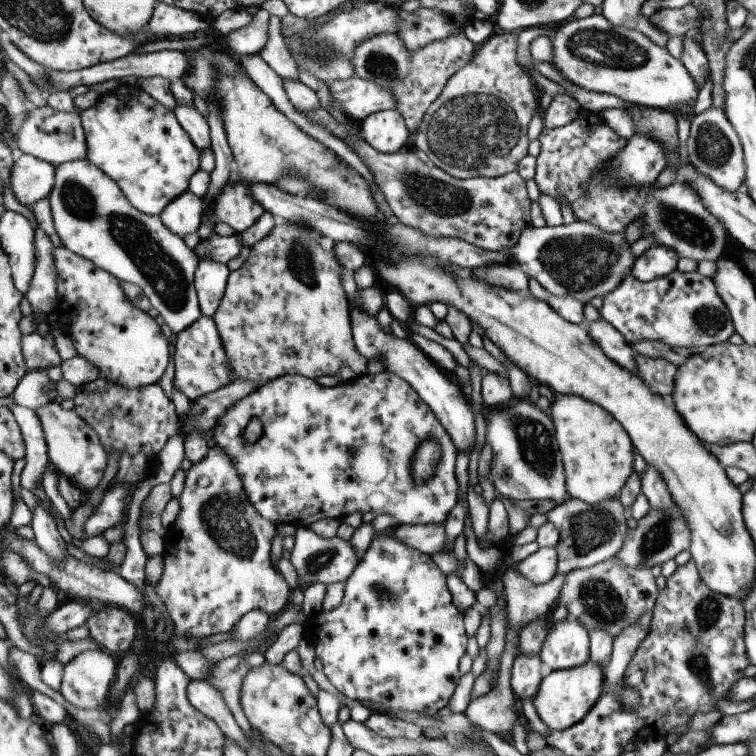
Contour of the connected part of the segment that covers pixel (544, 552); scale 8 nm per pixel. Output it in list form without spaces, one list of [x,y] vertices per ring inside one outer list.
[[[540,547],[535,554],[515,566],[527,580],[531,580],[533,584],[543,585],[557,576],[558,564],[557,547]]]

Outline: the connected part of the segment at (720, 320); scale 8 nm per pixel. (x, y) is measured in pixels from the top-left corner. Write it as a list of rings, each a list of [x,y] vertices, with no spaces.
[[[677,269],[667,276],[641,282],[632,274],[623,278],[619,288],[604,297],[604,304],[599,309],[600,316],[605,318],[621,331],[629,343],[639,340],[662,342],[675,348],[697,348],[701,350],[714,344],[723,344],[734,333],[728,308],[721,302],[715,292],[715,286],[709,277],[699,275],[696,271],[683,273]]]

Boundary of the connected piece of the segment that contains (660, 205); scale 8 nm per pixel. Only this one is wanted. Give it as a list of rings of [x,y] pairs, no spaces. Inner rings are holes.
[[[584,113],[567,126],[554,129],[543,126],[538,139],[542,142],[542,150],[537,158],[534,181],[541,193],[551,196],[557,203],[559,202],[558,204],[560,204],[561,199],[565,200],[571,207],[577,221],[582,220],[589,222],[589,224],[595,224],[609,234],[623,234],[629,224],[641,219],[643,233],[640,238],[652,236],[654,238],[653,245],[665,245],[667,248],[673,248],[675,254],[678,254],[678,258],[688,258],[693,262],[700,262],[701,260],[713,262],[725,255],[724,251],[731,239],[729,239],[727,232],[723,230],[723,226],[705,210],[705,206],[699,200],[699,194],[695,194],[695,190],[691,186],[687,186],[685,182],[674,181],[663,187],[649,184],[649,186],[643,186],[643,188],[631,188],[631,186],[619,188],[609,178],[603,178],[603,170],[605,170],[607,162],[611,158],[615,158],[623,148],[627,148],[629,139],[619,136],[600,117],[595,118],[588,113]]]

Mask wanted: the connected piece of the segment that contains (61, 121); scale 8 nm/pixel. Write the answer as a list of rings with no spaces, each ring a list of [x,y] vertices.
[[[47,104],[44,107],[31,108],[18,123],[12,136],[13,146],[18,154],[27,153],[54,165],[67,161],[88,158],[87,138],[80,111],[61,112]]]

